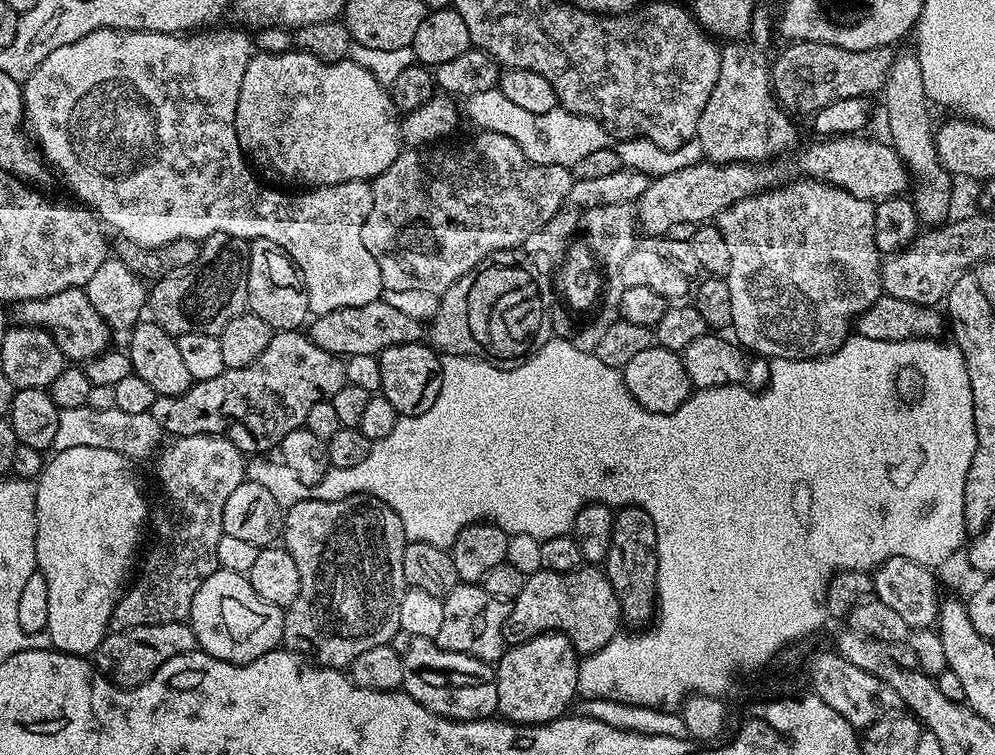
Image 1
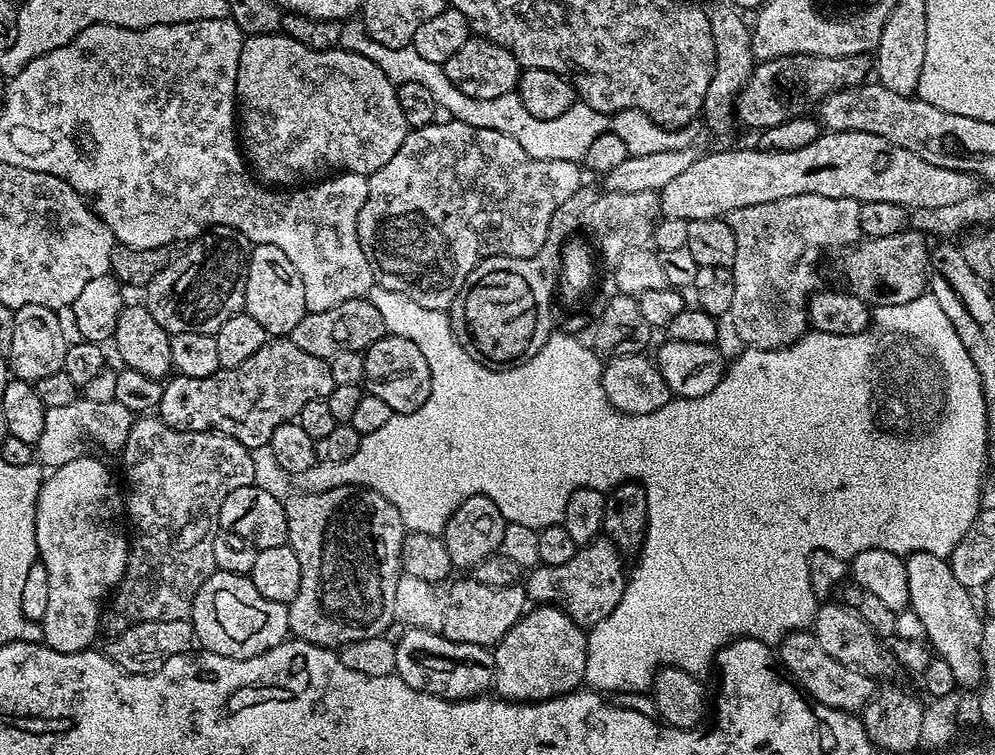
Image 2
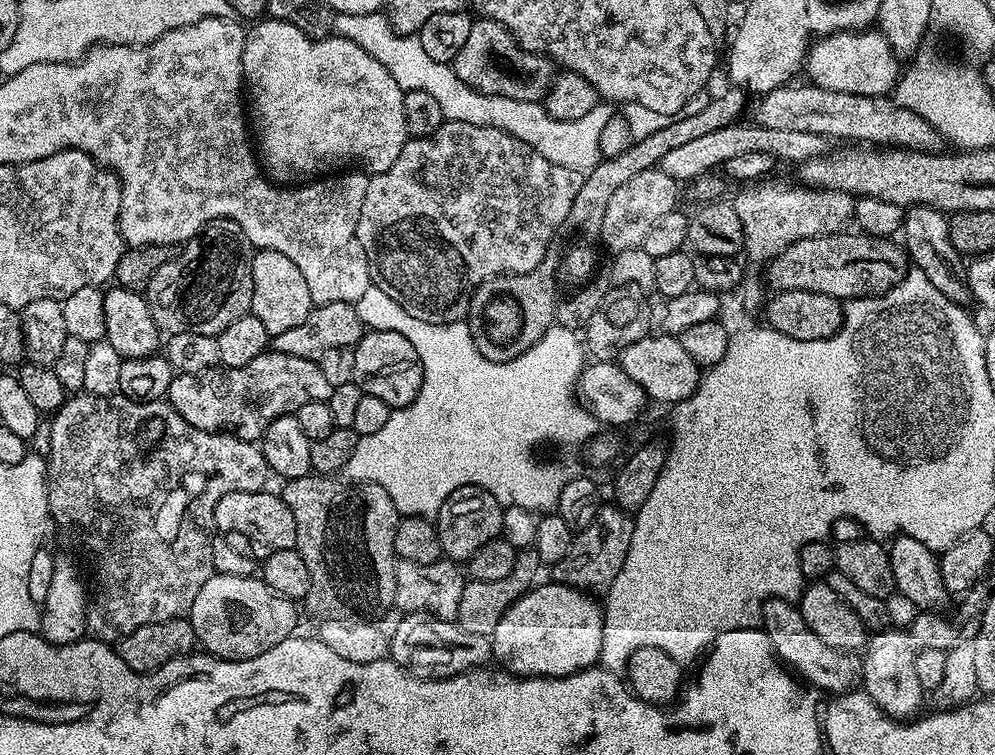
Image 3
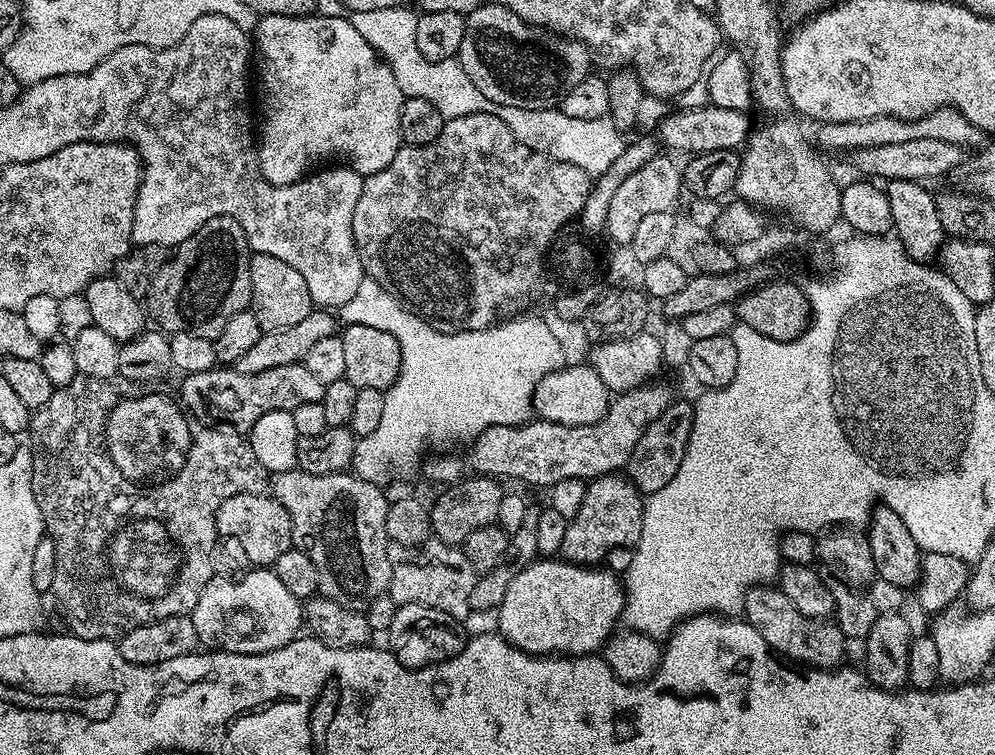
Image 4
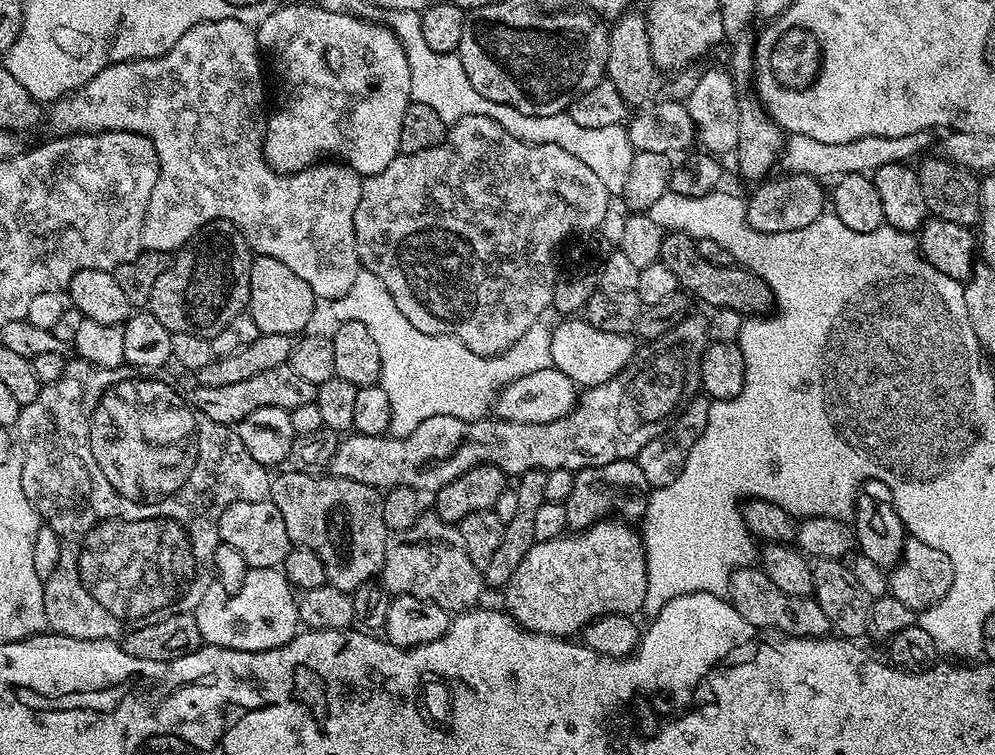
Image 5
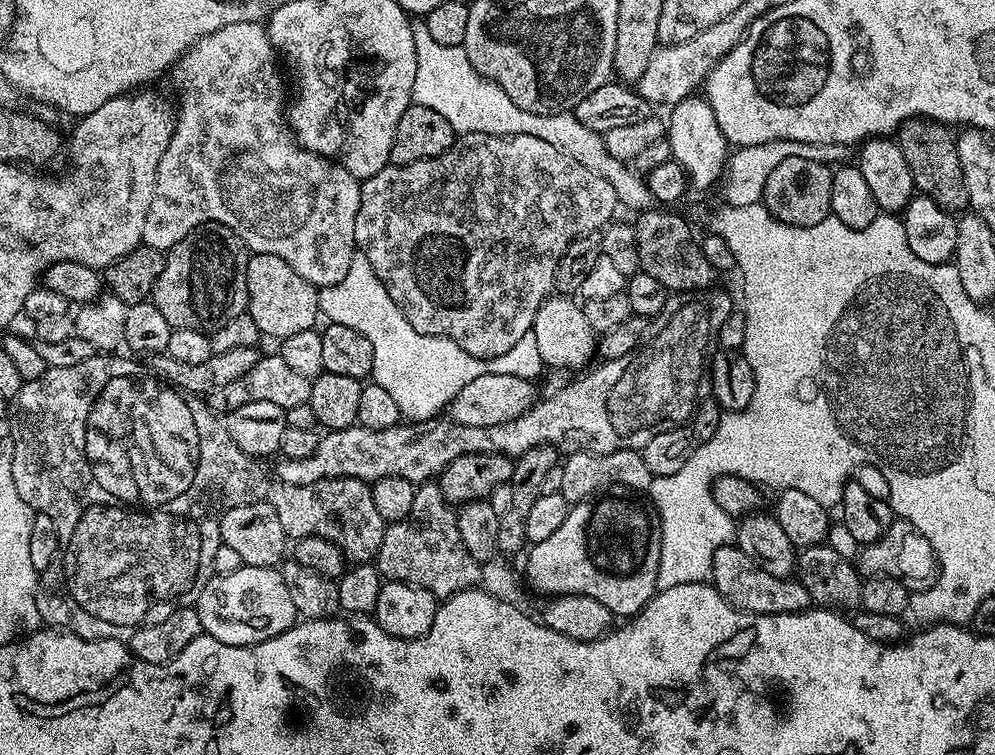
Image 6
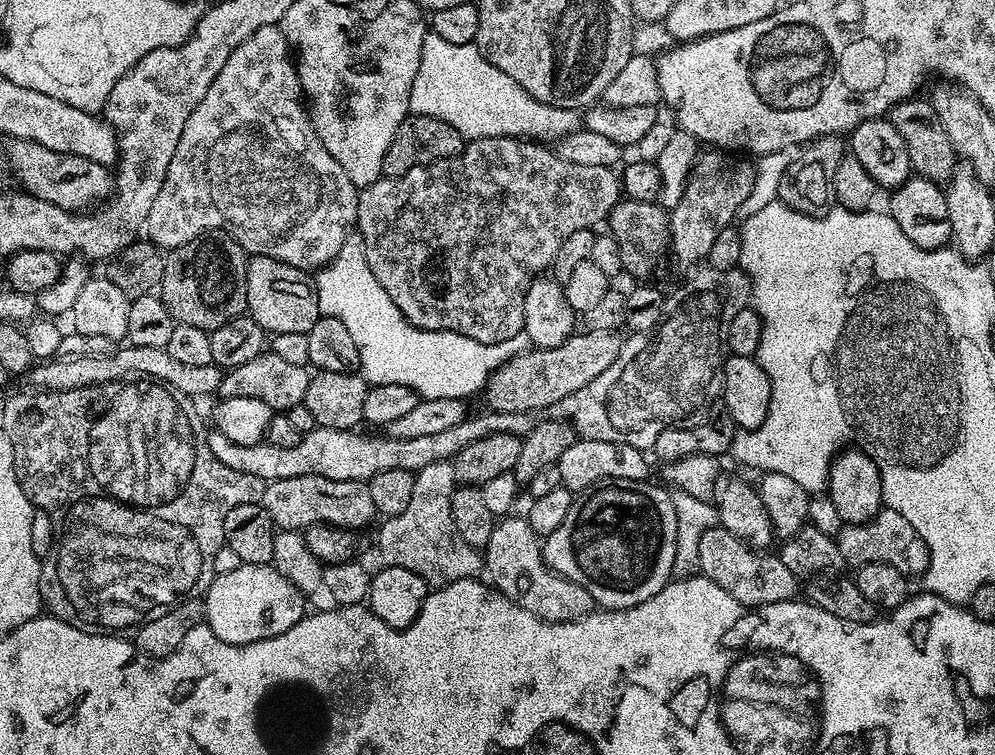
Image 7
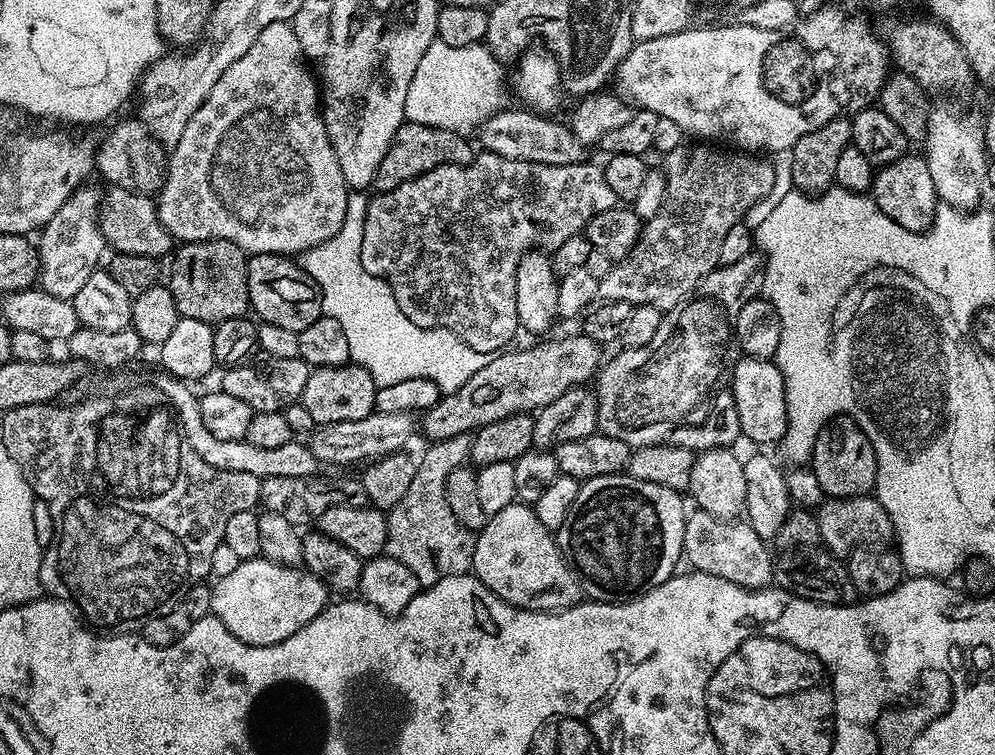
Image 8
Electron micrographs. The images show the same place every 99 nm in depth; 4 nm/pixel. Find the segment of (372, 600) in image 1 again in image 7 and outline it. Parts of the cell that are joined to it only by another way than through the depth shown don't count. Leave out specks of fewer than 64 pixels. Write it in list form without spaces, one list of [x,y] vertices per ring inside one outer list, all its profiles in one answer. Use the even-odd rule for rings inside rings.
[[[317,476],[269,480],[264,485],[262,503],[273,525],[285,532],[298,532],[315,524],[361,530],[378,516],[368,485],[362,480],[335,480]]]

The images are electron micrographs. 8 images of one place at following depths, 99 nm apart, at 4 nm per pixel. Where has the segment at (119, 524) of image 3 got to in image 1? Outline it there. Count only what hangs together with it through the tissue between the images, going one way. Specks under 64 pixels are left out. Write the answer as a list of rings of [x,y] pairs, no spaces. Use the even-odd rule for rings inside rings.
[[[181,436],[171,443],[155,457],[160,501],[154,504],[150,528],[156,531],[156,541],[144,560],[136,585],[134,580],[112,611],[111,627],[116,630],[187,621],[198,586],[220,568],[218,538],[224,536],[222,510],[230,494],[246,479],[245,453],[225,436]]]

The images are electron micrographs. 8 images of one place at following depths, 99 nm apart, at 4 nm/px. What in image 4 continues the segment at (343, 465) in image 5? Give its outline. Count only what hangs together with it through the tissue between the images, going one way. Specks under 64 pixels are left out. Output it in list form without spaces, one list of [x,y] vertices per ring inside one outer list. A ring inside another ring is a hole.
[[[656,382],[656,390],[646,390],[646,384],[641,388],[632,388],[629,392],[619,393],[609,403],[608,412],[598,422],[583,424],[582,426],[570,426],[569,424],[555,424],[549,420],[539,418],[522,424],[499,424],[490,426],[481,436],[471,441],[468,457],[462,460],[456,456],[442,456],[429,462],[426,472],[440,486],[455,484],[457,480],[465,479],[469,474],[491,476],[493,478],[505,478],[521,480],[524,484],[537,484],[541,490],[547,490],[553,484],[562,482],[562,478],[578,478],[582,481],[595,480],[597,476],[610,476],[627,469],[630,462],[630,454],[634,454],[634,446],[638,446],[638,438],[673,403],[674,392],[671,387],[660,390],[660,382]]]

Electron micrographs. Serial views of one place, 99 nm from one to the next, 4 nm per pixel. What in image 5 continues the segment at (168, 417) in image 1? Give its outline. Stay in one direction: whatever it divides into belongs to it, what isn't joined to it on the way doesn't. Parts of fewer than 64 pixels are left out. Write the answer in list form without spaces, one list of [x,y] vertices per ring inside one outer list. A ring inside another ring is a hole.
[[[291,363],[274,366],[274,370],[265,370],[263,374],[254,374],[254,378],[246,378],[246,382],[234,382],[234,386],[206,386],[199,385],[196,393],[190,396],[191,403],[197,412],[206,414],[206,418],[214,418],[214,422],[235,426],[240,423],[246,414],[254,414],[254,410],[262,410],[266,406],[287,408],[316,403],[318,385],[301,378]]]

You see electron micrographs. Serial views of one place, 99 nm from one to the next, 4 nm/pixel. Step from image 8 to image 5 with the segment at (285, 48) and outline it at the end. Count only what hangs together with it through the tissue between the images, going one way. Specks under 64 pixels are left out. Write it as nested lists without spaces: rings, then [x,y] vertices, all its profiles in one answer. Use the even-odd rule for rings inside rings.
[[[207,20],[198,26],[194,26],[190,30],[186,30],[186,34],[182,34],[182,38],[178,38],[178,42],[174,42],[174,46],[166,54],[155,56],[149,60],[127,60],[126,62],[118,62],[106,66],[98,74],[94,74],[94,78],[90,78],[90,82],[86,82],[77,92],[70,92],[60,97],[59,100],[51,101],[49,110],[46,112],[46,124],[53,128],[53,133],[56,136],[70,136],[73,132],[137,132],[143,136],[148,136],[152,139],[154,150],[158,154],[158,182],[154,182],[154,194],[150,194],[150,206],[146,206],[146,218],[142,226],[142,238],[144,239],[145,249],[149,252],[167,252],[169,254],[175,253],[177,250],[184,247],[188,243],[188,239],[200,228],[205,228],[211,220],[228,220],[244,235],[248,247],[252,249],[256,256],[269,256],[270,258],[278,258],[278,262],[286,262],[286,266],[290,266],[290,270],[294,270],[294,274],[298,274],[298,278],[302,278],[302,282],[306,282],[306,286],[310,286],[310,290],[314,290],[314,294],[325,302],[331,302],[339,298],[342,294],[346,294],[346,290],[350,290],[350,286],[354,286],[354,278],[358,278],[358,274],[362,270],[360,259],[358,258],[358,250],[356,249],[356,239],[354,238],[354,210],[358,210],[358,198],[360,197],[360,185],[362,183],[361,177],[357,176],[351,168],[341,166],[336,162],[320,162],[315,166],[303,168],[300,172],[289,172],[281,174],[275,172],[272,167],[264,160],[264,126],[266,123],[266,108],[264,112],[264,72],[260,69],[260,56],[262,60],[262,49],[256,42],[256,34],[253,29],[247,28],[242,22],[237,20]]]

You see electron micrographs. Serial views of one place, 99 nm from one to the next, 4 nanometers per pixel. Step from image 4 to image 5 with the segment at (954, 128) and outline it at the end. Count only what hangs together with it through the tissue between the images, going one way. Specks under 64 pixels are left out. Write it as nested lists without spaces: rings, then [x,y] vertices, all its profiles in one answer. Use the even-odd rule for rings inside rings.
[[[928,132],[906,134],[902,138],[867,136],[854,142],[818,142],[815,138],[789,135],[782,149],[782,164],[789,173],[804,172],[807,176],[839,178],[846,174],[871,174],[887,164],[911,161],[915,152],[920,152],[928,144]]]

